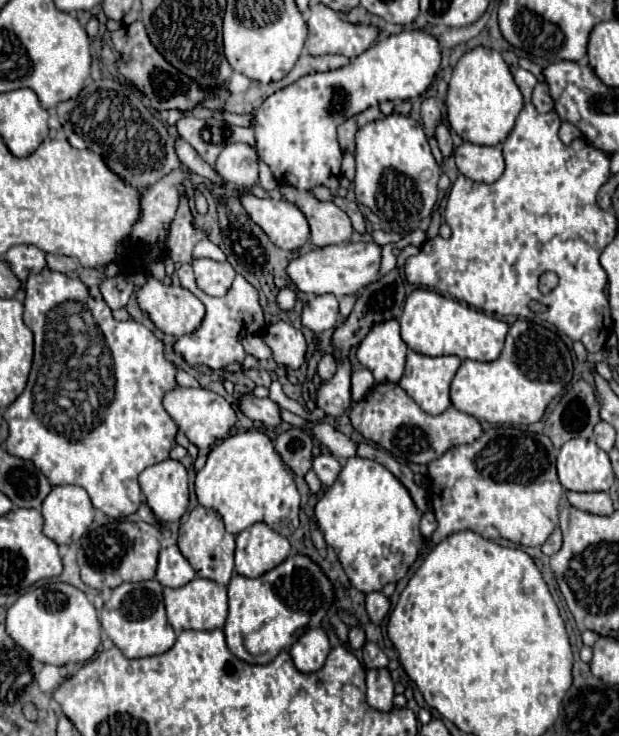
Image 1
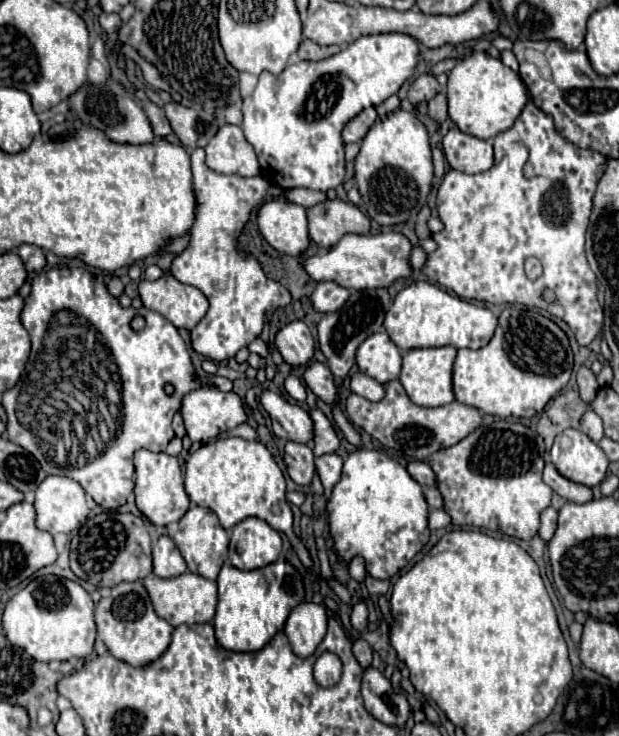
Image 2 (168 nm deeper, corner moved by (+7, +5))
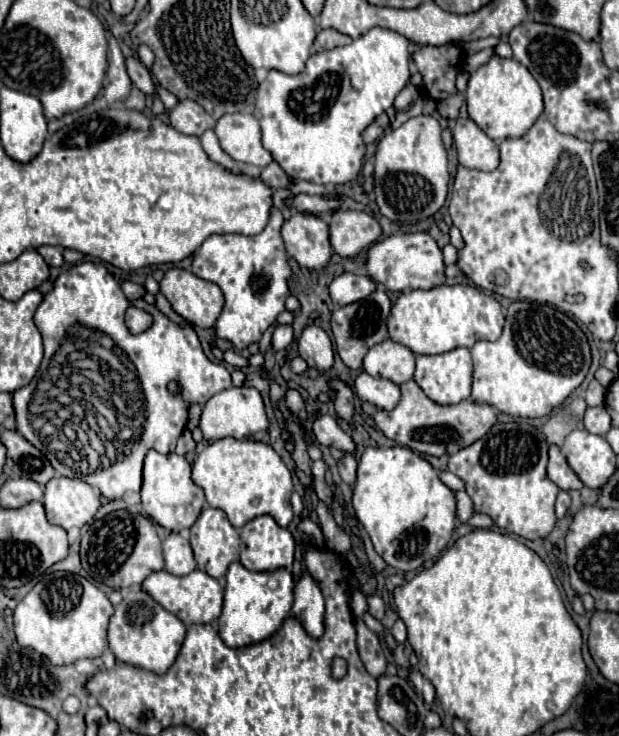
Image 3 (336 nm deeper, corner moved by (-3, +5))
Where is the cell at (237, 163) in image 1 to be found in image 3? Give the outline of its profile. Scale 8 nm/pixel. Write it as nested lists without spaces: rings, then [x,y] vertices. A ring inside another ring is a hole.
[[[250,113],[222,115],[214,127],[222,149],[240,163],[266,167],[272,161],[270,151],[262,147],[260,123]]]

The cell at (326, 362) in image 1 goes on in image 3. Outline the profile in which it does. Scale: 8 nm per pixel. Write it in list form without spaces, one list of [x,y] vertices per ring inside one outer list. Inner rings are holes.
[[[332,381],[332,389],[336,391],[334,405],[336,405],[338,417],[344,419],[352,427],[354,425],[354,393],[352,393],[352,389],[342,381]]]

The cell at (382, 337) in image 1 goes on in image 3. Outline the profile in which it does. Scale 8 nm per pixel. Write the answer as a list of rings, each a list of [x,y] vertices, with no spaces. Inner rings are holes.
[[[386,339],[366,353],[364,371],[372,377],[402,385],[414,375],[414,353],[408,347]]]

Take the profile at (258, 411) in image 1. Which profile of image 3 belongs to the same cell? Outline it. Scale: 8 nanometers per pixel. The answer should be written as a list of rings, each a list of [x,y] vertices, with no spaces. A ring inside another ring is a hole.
[[[320,415],[320,417],[316,417],[314,427],[312,427],[312,435],[314,435],[322,445],[340,449],[340,451],[344,451],[344,453],[354,453],[354,451],[356,451],[356,443],[352,441],[352,437],[350,437],[348,433],[344,433],[344,431],[340,429],[340,425],[336,423],[336,419],[330,417],[330,415]]]

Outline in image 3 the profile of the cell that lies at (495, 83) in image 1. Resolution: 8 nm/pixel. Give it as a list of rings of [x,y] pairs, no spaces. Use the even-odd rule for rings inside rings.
[[[492,55],[492,59],[482,65],[476,73],[470,75],[468,89],[466,89],[466,103],[470,119],[490,137],[490,139],[508,139],[524,135],[532,123],[540,117],[542,105],[542,91],[530,71],[514,59],[504,59]]]

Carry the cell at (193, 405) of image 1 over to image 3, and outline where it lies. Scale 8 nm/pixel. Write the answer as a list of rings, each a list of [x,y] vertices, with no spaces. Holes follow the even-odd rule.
[[[230,387],[214,397],[204,405],[202,419],[200,419],[200,429],[204,433],[206,441],[216,441],[216,439],[238,439],[238,441],[266,441],[268,439],[268,417],[264,411],[262,395],[254,387]]]

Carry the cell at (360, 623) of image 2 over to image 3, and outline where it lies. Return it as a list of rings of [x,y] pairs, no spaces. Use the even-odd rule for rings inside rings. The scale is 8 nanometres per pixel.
[[[378,595],[368,597],[368,605],[370,605],[370,615],[374,615],[376,619],[382,619],[382,617],[384,617],[386,607],[384,607],[384,601],[382,601]]]

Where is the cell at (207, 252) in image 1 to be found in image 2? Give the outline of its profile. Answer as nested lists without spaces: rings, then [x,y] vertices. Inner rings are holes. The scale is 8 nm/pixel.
[[[192,149],[190,157],[192,185],[198,203],[196,221],[192,225],[190,245],[174,257],[170,271],[180,283],[192,285],[206,295],[210,309],[206,317],[190,329],[190,345],[204,359],[220,363],[232,359],[242,347],[259,337],[264,327],[264,313],[286,307],[292,295],[284,285],[266,277],[254,257],[242,257],[242,253],[236,251],[236,235],[242,231],[250,211],[266,199],[268,181],[262,175],[240,177],[216,173],[206,167],[202,149]]]

